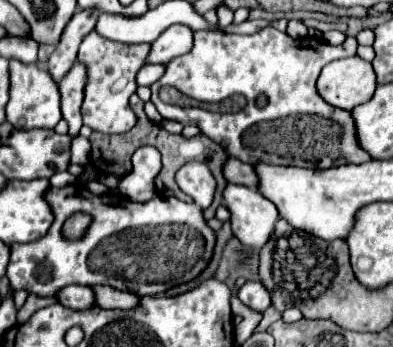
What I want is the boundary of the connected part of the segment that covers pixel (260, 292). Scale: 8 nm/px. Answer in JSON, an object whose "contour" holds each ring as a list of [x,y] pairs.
{"contour":[[[246,282],[238,290],[238,298],[256,312],[264,312],[270,306],[270,294],[260,282]]]}

